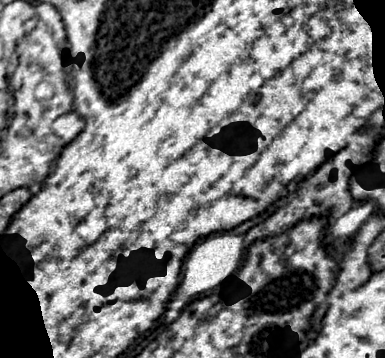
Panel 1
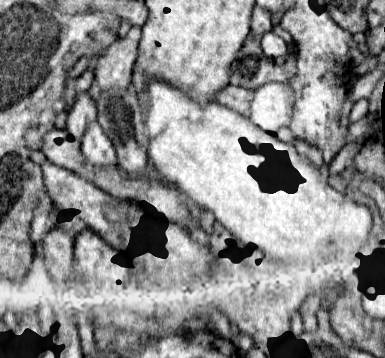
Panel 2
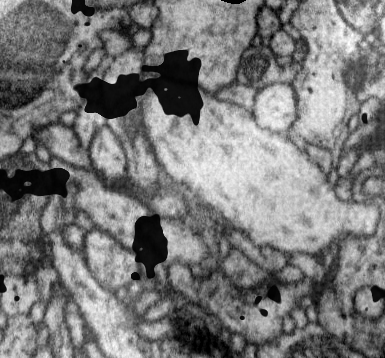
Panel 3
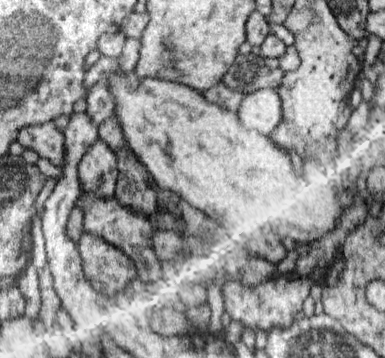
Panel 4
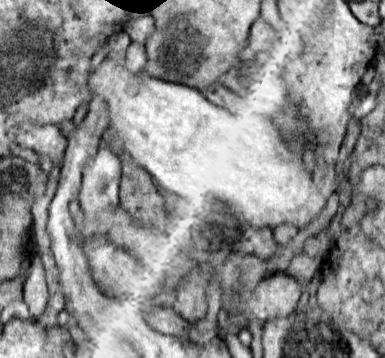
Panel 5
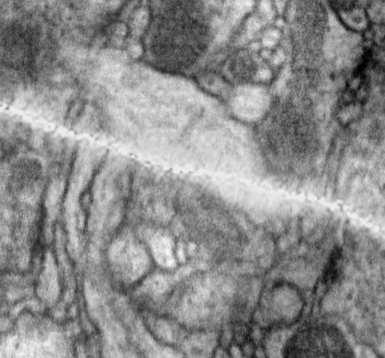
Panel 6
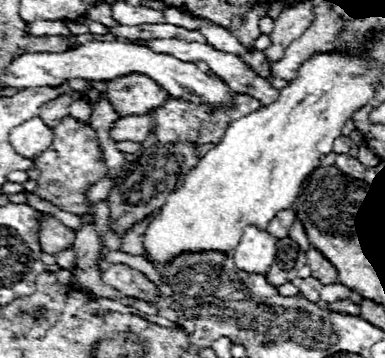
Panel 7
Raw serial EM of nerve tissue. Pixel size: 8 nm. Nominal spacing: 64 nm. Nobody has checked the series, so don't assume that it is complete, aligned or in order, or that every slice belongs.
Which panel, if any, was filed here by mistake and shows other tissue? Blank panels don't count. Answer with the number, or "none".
1

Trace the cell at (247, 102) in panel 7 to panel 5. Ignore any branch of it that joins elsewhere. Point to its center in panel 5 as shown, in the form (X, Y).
(138, 196)

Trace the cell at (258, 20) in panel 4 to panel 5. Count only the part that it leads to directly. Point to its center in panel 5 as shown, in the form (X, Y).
(263, 35)

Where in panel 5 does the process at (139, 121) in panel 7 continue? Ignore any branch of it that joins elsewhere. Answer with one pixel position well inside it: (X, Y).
(146, 243)

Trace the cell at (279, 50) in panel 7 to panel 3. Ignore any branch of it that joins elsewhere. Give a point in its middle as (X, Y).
(62, 142)

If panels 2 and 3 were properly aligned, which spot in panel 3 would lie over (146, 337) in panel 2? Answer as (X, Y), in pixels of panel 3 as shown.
(137, 339)

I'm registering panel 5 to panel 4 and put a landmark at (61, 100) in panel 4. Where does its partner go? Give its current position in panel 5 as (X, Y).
(65, 103)

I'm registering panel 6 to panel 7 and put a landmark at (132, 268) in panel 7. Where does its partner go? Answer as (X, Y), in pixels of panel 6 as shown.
(300, 219)

